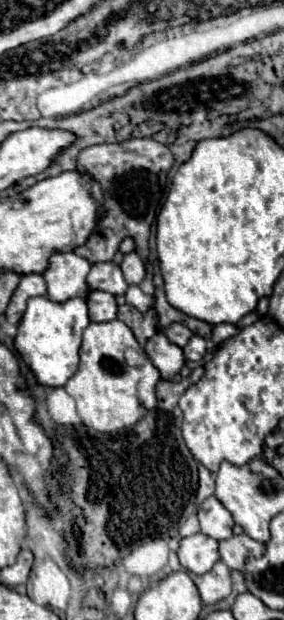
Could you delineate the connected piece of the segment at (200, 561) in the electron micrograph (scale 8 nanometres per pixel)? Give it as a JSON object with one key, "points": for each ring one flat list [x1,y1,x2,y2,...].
{"points":[[196,533,190,537,180,539,180,549,178,549,178,559,184,569,188,569,194,575,202,575,212,569,212,565,220,559,218,555,218,541,204,535]]}

